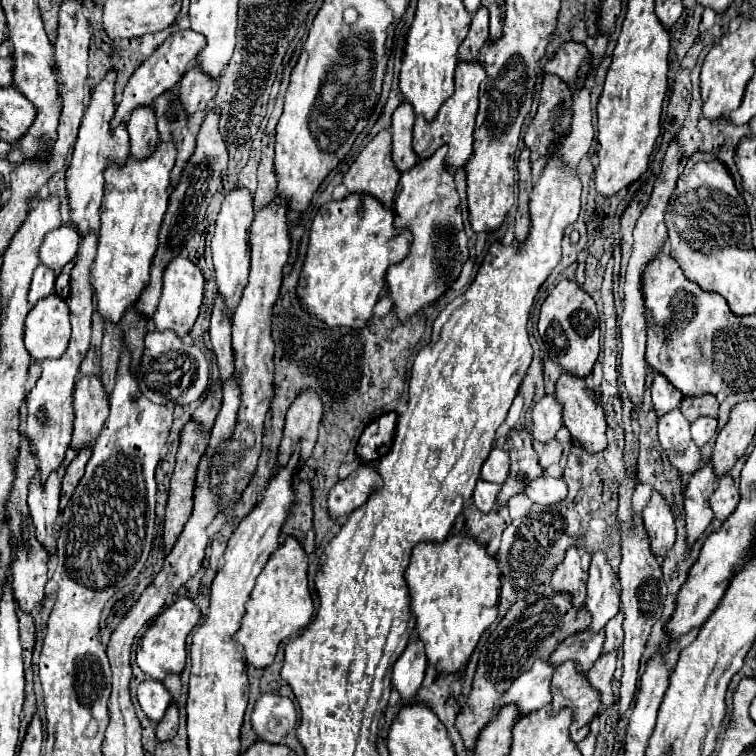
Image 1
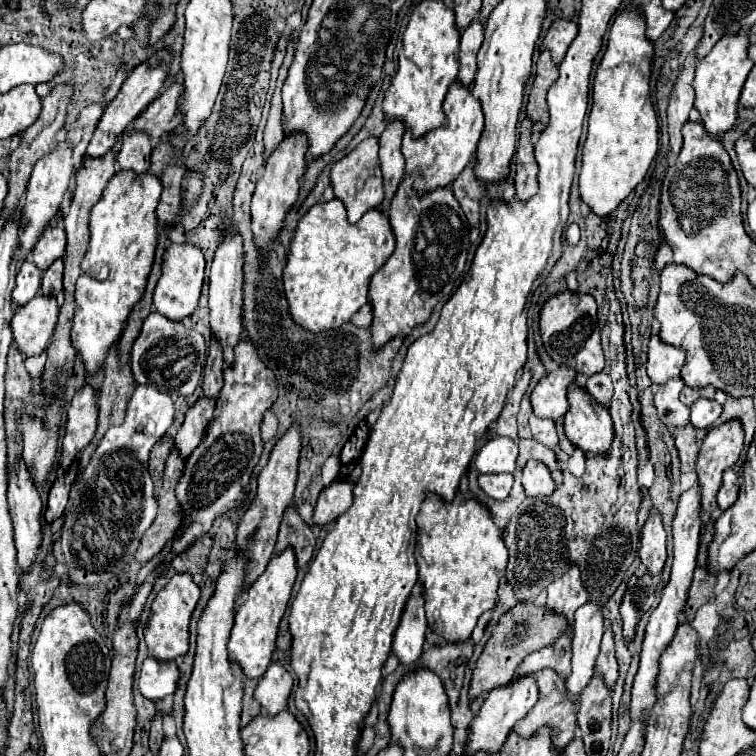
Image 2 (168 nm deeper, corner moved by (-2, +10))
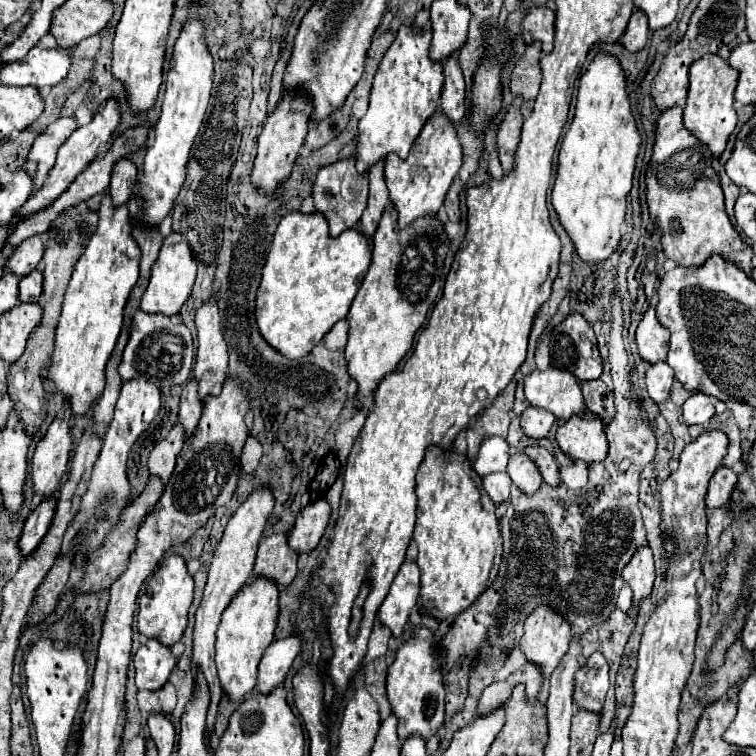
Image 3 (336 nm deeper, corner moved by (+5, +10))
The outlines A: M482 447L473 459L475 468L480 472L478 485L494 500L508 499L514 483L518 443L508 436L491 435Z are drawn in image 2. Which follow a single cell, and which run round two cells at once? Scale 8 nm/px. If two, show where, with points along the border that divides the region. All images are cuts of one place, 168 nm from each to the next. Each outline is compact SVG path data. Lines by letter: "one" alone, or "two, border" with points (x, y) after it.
A: two, border (479, 473), (496, 473), (512, 473)

